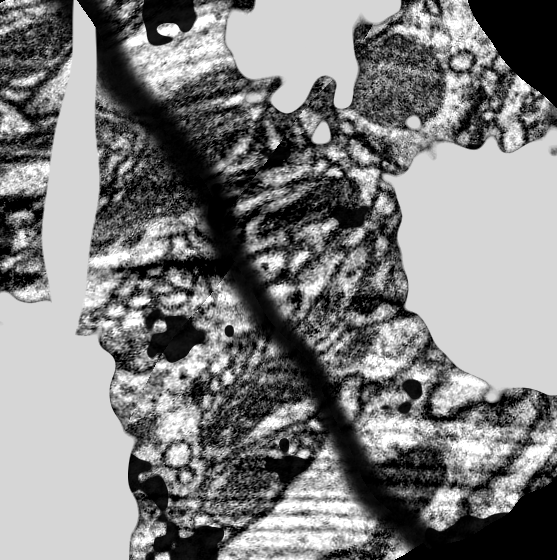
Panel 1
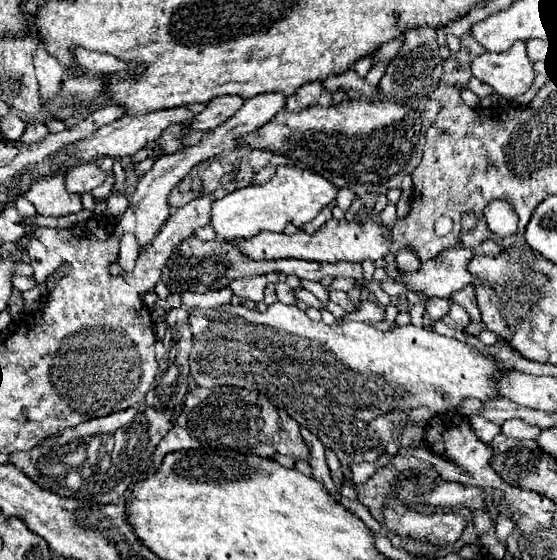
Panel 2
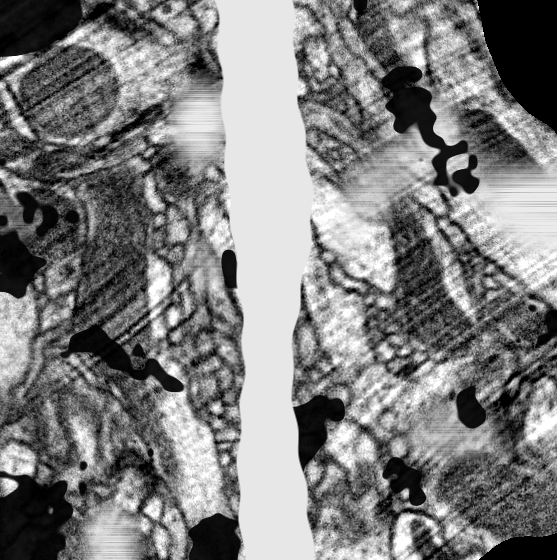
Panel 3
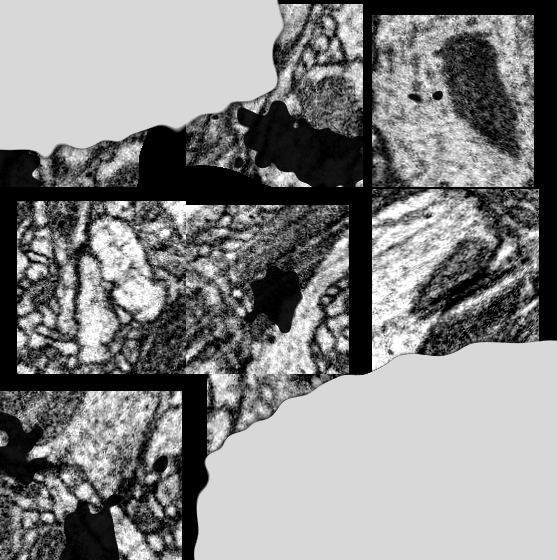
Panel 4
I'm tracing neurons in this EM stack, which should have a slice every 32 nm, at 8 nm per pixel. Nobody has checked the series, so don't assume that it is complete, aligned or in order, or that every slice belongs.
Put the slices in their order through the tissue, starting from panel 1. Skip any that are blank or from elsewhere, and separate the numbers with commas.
1, 3, 2, 4

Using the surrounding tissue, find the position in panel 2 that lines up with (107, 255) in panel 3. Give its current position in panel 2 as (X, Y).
(276, 376)

